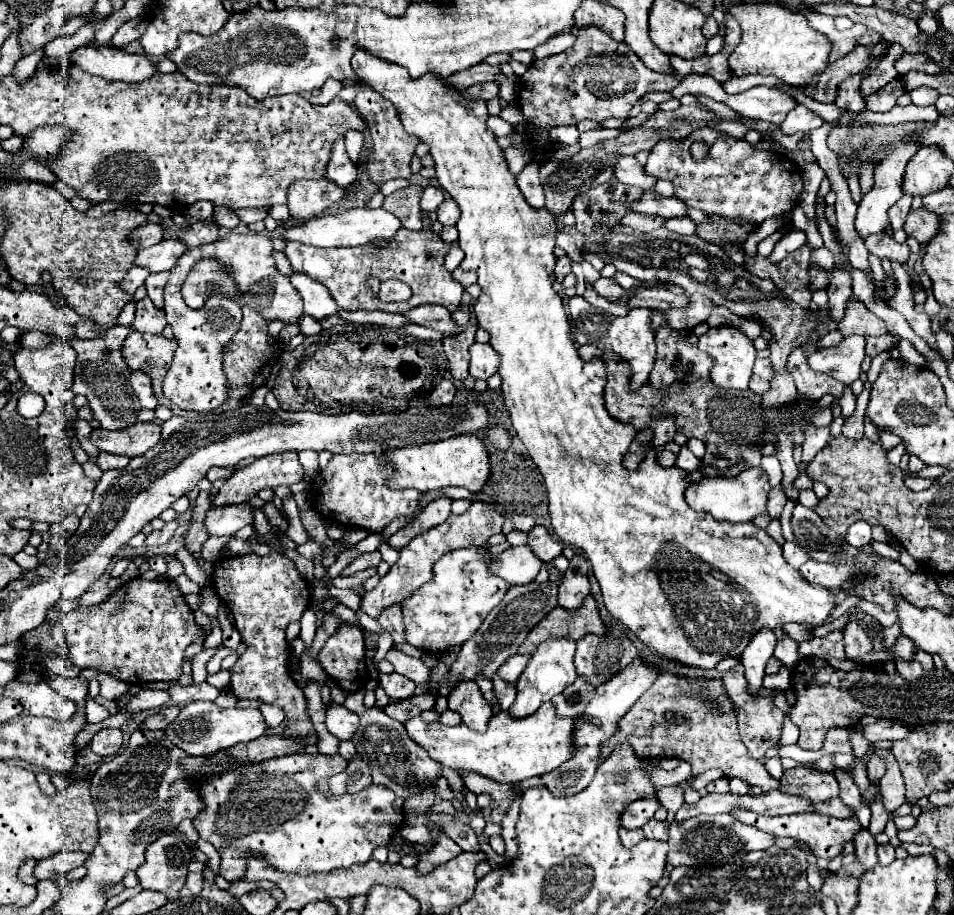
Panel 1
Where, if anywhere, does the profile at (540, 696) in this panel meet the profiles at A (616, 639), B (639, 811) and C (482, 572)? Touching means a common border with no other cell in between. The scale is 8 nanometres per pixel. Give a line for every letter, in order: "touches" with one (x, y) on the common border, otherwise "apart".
A: touches (573, 660)
B: apart
C: apart

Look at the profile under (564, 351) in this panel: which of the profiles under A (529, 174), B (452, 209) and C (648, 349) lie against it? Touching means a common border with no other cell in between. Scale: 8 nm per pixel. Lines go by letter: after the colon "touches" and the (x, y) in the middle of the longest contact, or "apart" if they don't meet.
A: touches (524, 196)
B: touches (457, 206)
C: touches (570, 325)

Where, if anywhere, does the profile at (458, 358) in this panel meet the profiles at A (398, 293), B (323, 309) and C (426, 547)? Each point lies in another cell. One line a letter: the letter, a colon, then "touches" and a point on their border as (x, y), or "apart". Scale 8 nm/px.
A: apart
B: apart
C: apart

